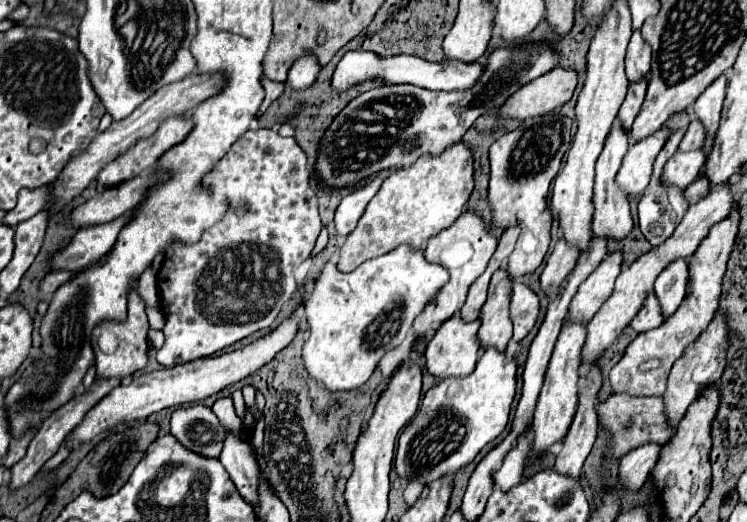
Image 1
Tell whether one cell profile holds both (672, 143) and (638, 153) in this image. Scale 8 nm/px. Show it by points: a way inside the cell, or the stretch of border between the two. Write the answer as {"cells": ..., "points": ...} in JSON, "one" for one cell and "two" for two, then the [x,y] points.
{"cells":"two","points":[[639,196],[643,195],[643,192],[649,185],[653,166],[659,152],[667,143],[669,136],[675,131],[670,125],[666,125]]}

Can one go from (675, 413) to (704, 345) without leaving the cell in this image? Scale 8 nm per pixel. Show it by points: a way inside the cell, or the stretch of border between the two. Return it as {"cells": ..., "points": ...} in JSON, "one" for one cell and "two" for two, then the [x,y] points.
{"cells":"one","points":[[682,384]]}

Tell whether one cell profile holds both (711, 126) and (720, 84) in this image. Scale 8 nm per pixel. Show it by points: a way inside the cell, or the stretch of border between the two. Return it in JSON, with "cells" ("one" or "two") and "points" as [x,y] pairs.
{"cells":"one","points":[[715,106]]}

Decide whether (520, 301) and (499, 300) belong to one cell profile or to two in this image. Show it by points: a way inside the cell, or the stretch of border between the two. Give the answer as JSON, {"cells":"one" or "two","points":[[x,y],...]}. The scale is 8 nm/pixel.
{"cells":"two","points":[[512,339],[514,328],[510,317],[510,303],[512,296],[513,280]]}

